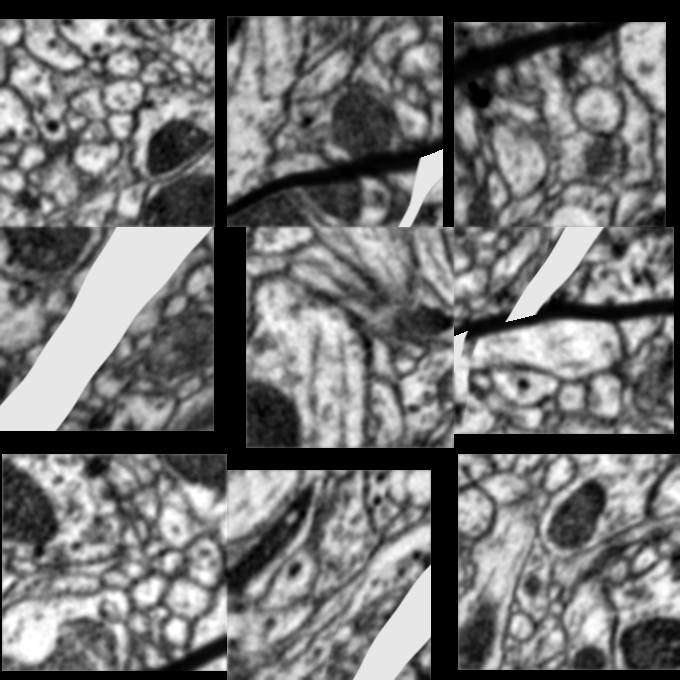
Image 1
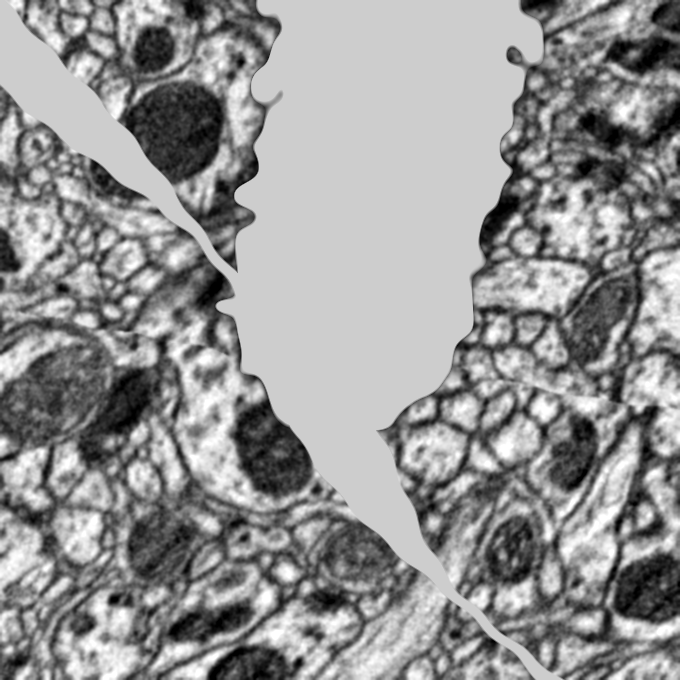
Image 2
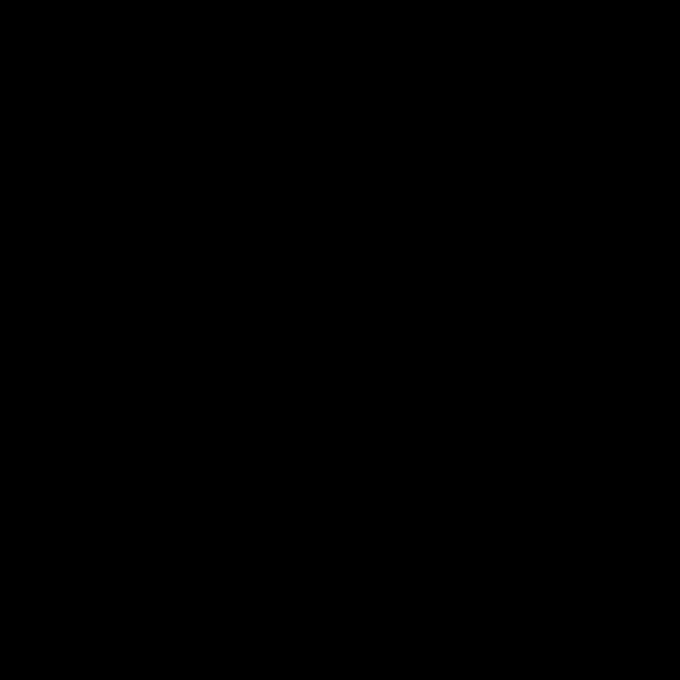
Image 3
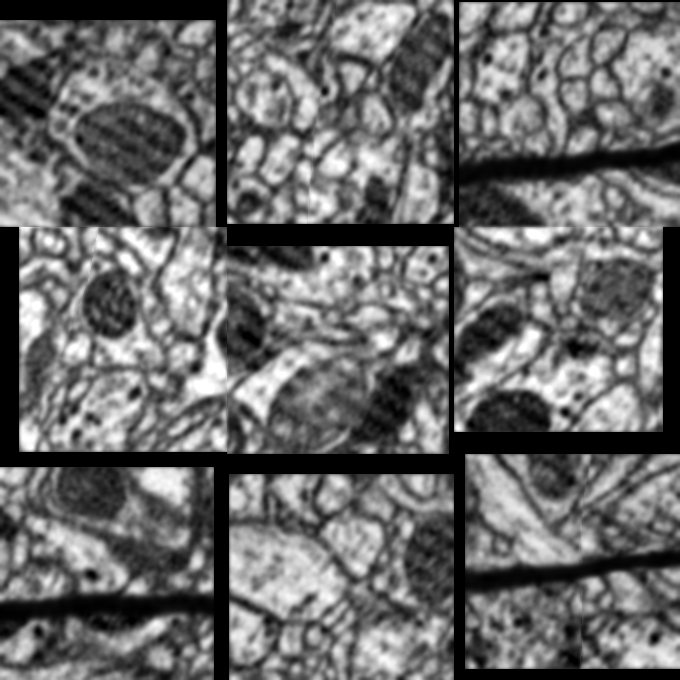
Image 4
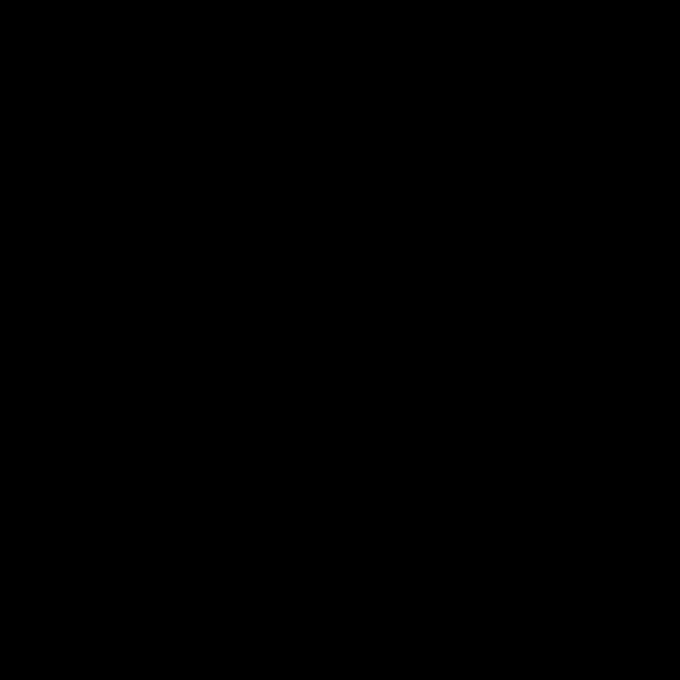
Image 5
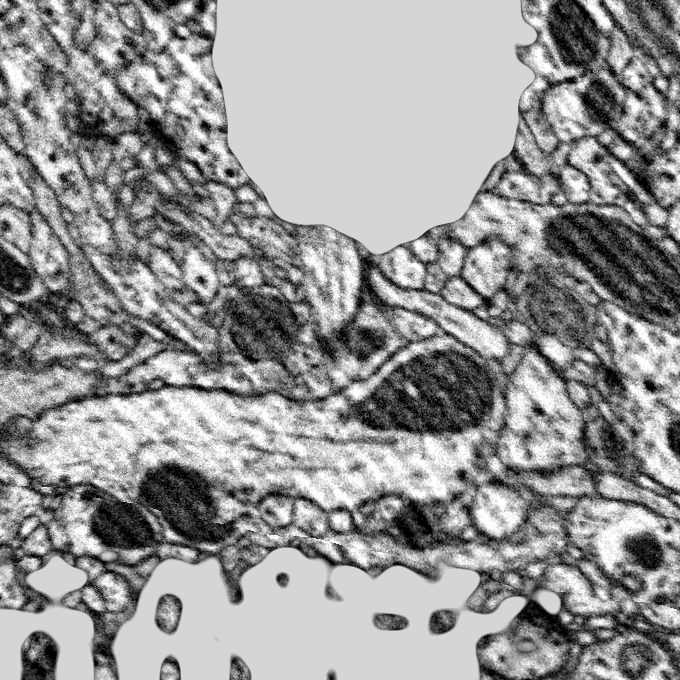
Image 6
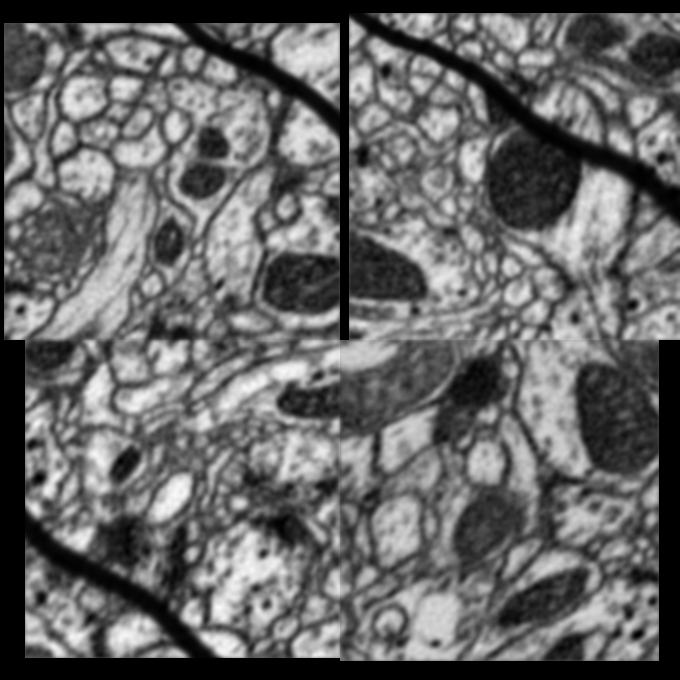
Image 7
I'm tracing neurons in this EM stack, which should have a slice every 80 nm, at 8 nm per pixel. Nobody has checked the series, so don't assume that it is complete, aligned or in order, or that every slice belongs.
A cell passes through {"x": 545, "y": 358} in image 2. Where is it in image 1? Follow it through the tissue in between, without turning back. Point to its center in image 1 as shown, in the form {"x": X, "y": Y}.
{"x": 604, "y": 393}

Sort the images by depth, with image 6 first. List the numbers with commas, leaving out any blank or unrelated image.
6, 1, 7, 2, 4

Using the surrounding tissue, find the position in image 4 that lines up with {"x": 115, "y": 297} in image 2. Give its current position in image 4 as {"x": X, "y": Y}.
{"x": 416, "y": 304}

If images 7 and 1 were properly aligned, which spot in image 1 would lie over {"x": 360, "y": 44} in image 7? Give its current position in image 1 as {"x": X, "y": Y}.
{"x": 15, "y": 77}

